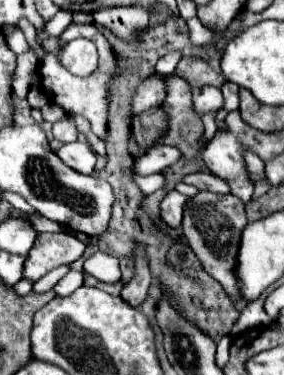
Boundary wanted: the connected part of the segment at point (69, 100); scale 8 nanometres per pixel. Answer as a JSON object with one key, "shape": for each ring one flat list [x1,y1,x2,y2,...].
{"shape":[[98,32,96,36,92,36,92,40,96,42,98,46,98,68,96,72,92,72,90,76,86,78,80,78,80,76,70,76,68,72,58,61,55,54,46,53,46,56,40,63,38,68,38,76,40,76,40,86,44,90,44,94,54,102,58,104,62,110,66,112,72,112,72,114,82,114,90,120,92,124,92,132,104,140,106,136,106,126,108,126,108,100,110,100,110,80,112,76,118,72,118,60,116,60,116,54,110,46,110,42,106,40,106,36,102,32]]}

